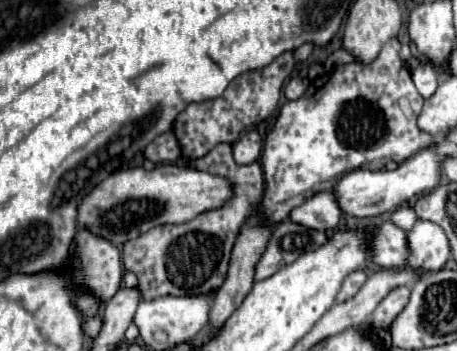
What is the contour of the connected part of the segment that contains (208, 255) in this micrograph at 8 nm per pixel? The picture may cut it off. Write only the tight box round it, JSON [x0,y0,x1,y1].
[123,144,263,300]

